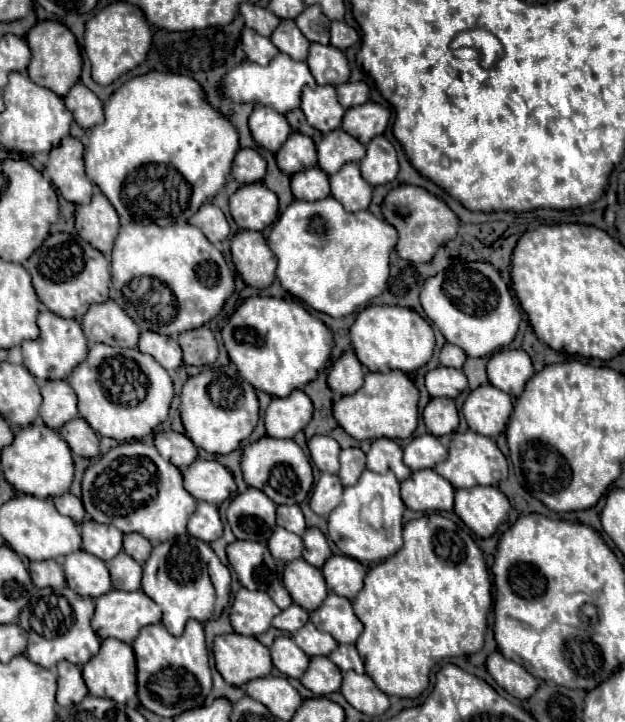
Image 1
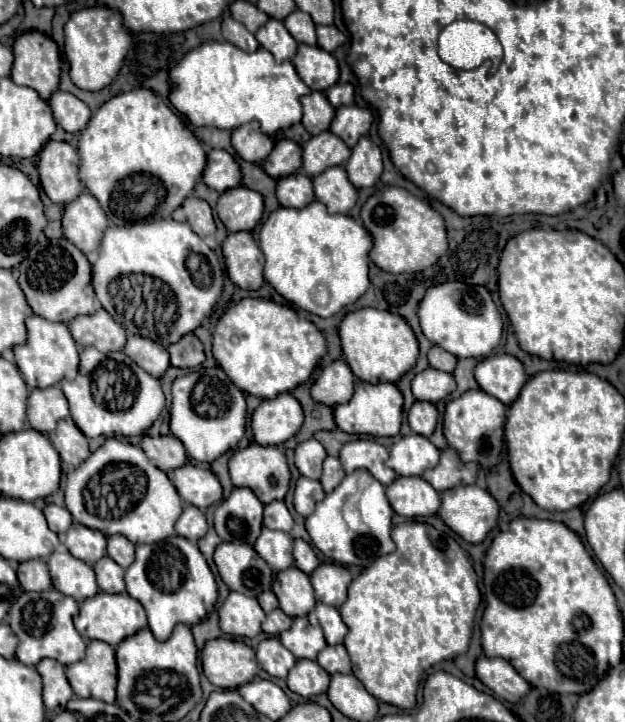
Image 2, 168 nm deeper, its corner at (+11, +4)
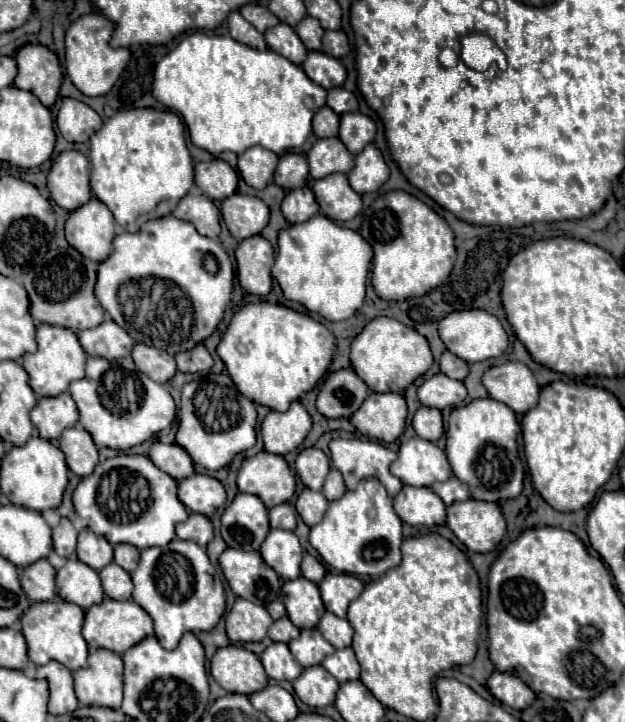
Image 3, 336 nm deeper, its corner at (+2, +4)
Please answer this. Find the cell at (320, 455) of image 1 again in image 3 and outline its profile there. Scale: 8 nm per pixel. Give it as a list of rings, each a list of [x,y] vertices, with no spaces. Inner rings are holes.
[[[305,448],[295,462],[295,472],[309,490],[321,490],[329,468],[329,458],[317,448]]]

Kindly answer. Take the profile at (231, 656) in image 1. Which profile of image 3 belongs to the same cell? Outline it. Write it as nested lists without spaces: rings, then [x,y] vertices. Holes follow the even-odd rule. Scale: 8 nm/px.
[[[233,644],[215,652],[211,658],[211,676],[223,690],[245,696],[267,686],[267,674],[261,660],[253,652]]]

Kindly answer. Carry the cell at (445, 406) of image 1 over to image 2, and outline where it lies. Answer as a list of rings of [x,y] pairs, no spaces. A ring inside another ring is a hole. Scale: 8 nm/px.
[[[414,402],[408,410],[408,424],[416,434],[430,436],[438,424],[438,410],[432,402]]]

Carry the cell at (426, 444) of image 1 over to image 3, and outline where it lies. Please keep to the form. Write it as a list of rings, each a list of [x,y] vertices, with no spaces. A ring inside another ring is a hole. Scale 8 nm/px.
[[[411,438],[401,444],[399,458],[391,466],[391,474],[409,486],[431,486],[451,476],[451,466],[441,448],[423,438]]]

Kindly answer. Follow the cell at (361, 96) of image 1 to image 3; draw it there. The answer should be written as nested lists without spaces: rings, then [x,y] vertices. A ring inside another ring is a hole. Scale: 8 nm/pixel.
[[[333,88],[327,94],[327,106],[335,114],[345,114],[345,112],[357,112],[357,98],[353,92],[345,88]]]

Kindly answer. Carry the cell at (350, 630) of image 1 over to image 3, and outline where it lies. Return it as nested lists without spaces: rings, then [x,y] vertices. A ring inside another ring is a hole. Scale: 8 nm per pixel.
[[[325,612],[323,618],[319,620],[317,628],[321,630],[321,634],[325,634],[325,638],[329,638],[329,642],[333,642],[333,648],[351,646],[353,628],[349,626],[349,622],[345,618],[337,618],[335,614]]]

